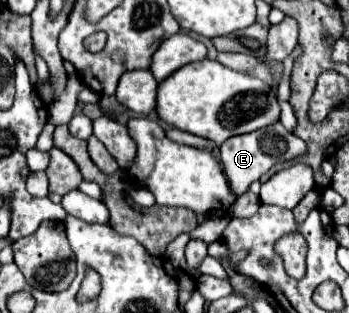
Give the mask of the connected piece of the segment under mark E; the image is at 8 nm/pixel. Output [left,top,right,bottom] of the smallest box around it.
[221,122,305,196]

